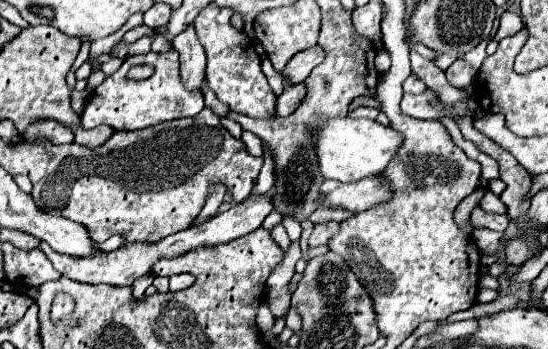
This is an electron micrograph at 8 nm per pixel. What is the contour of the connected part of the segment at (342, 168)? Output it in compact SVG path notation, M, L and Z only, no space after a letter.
M336 118L326 120L316 134L316 156L324 178L338 182L356 182L362 178L378 176L394 158L394 152L402 144L402 134L390 126L382 126L376 120L366 118Z

